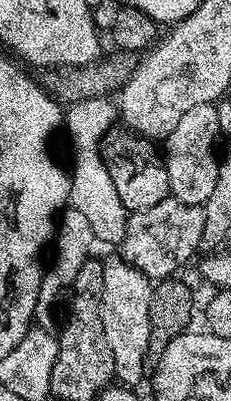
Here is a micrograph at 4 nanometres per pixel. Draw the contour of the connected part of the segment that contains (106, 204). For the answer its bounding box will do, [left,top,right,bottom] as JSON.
[64,97,128,244]

